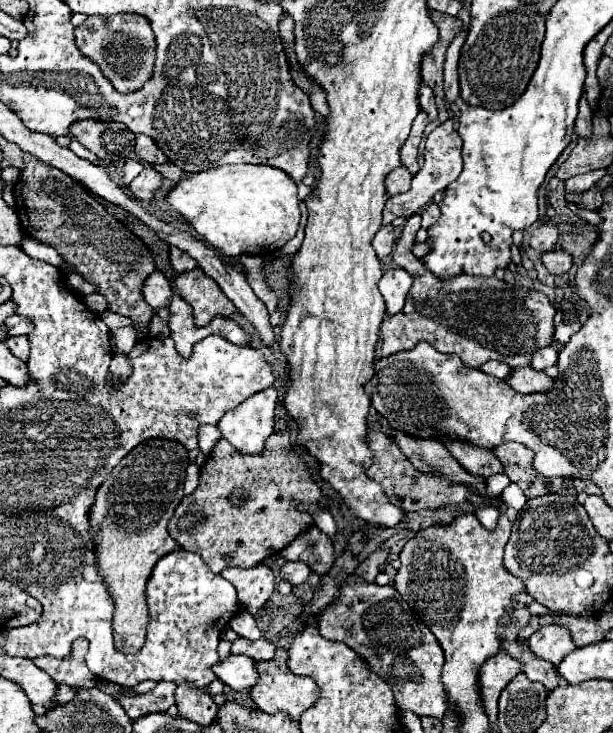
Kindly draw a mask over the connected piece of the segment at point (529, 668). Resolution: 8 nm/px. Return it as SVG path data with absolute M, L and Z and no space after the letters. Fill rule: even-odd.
M503 642L503 650L525 664L523 672L525 672L525 676L529 680L545 684L547 690L553 690L553 688L559 686L559 676L557 676L557 670L555 670L555 666L551 662L539 660L533 652L523 650L519 642Z

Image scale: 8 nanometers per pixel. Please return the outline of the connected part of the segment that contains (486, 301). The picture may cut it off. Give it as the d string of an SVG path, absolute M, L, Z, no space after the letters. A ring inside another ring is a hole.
M419 214L407 218L403 234L393 250L393 260L413 276L413 286L407 294L403 310L389 316L381 324L383 356L411 350L417 342L425 340L439 352L457 354L467 366L473 368L479 368L487 360L499 360L515 368L529 366L533 352L553 342L555 308L549 298L537 290L527 294L519 292L495 276L481 278L459 274L449 280L437 278L411 252L415 234L421 228L419 222Z

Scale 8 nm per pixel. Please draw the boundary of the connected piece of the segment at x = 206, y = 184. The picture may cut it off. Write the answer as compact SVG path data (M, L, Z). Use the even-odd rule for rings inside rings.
M217 166L183 178L169 192L175 212L191 222L195 232L227 258L241 254L267 256L283 248L297 232L301 212L297 184L273 166Z

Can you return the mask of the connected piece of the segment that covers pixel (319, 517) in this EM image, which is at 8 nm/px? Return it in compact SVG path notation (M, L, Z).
M327 510L317 512L313 518L315 518L315 524L317 524L325 534L331 534L331 536L335 536L335 534L337 534L337 522L335 522L335 518L333 518L333 516L329 516L329 512L327 512Z

